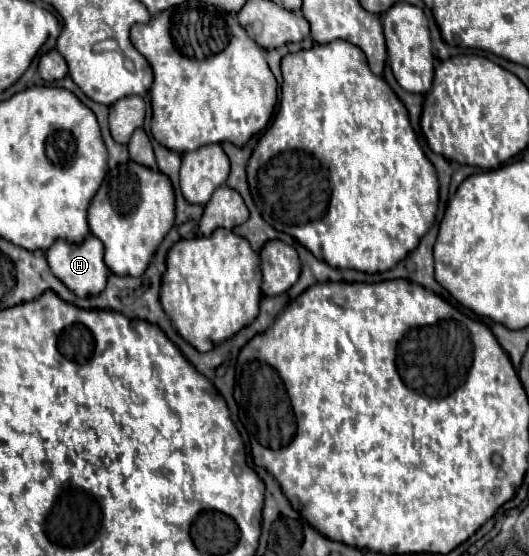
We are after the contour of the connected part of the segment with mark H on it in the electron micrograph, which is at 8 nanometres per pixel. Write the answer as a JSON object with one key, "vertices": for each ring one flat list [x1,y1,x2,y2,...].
{"vertices":[[88,234,80,244,56,240,46,250,46,260,48,260,48,266,52,268,52,274,60,282,64,282,76,296,94,296,94,294,100,294,106,286,108,268,104,264,104,244,100,244,100,240,96,240,96,236,92,234]]}

